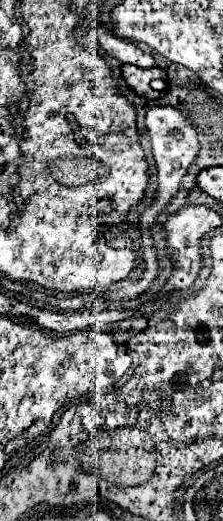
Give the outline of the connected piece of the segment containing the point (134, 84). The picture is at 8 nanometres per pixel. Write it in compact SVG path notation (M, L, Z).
M121 65L121 77L143 99L157 99L163 95L161 91L155 91L149 87L149 83L153 79L163 77L163 71L157 67L155 69L141 69L141 67L133 67L133 65Z

